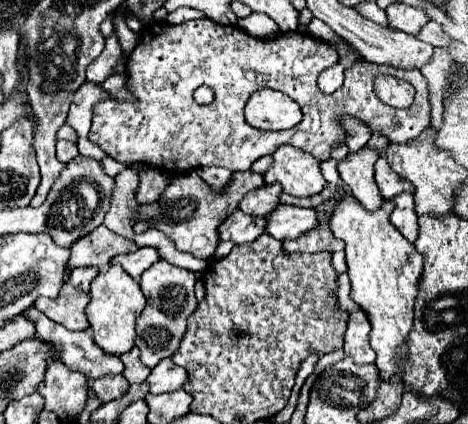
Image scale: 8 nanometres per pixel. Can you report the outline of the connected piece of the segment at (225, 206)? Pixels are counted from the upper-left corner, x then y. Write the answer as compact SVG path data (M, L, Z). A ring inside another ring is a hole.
M189 171L189 173L179 173L175 179L171 179L171 183L167 185L167 189L163 191L163 195L159 197L159 201L153 203L141 203L139 205L139 217L135 219L135 223L147 221L149 227L159 229L161 233L165 233L179 251L187 251L195 257L201 259L209 259L215 255L215 249L219 245L219 237L217 237L217 227L221 225L221 221L225 221L225 217L229 217L229 213L233 213L239 205L239 201L251 191L261 187L263 175L261 173L253 173L253 171L237 171L233 173L231 181L225 185L225 191L215 193L199 175L197 171Z

